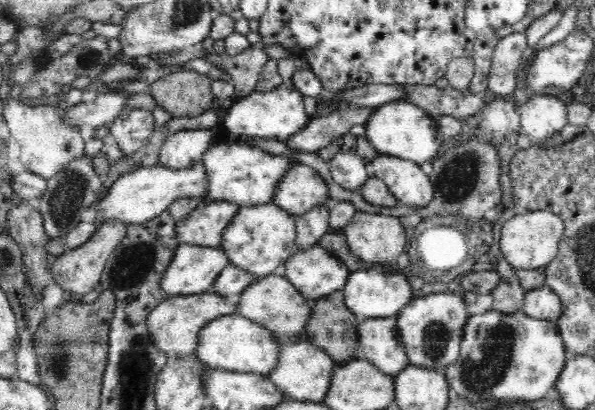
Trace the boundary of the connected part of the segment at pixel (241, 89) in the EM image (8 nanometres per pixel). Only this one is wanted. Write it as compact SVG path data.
M250 47L240 54L230 55L226 52L222 54L207 54L204 58L210 62L217 70L224 70L234 81L234 99L242 99L252 91L256 91L256 84L260 78L262 67L270 59L263 48Z

